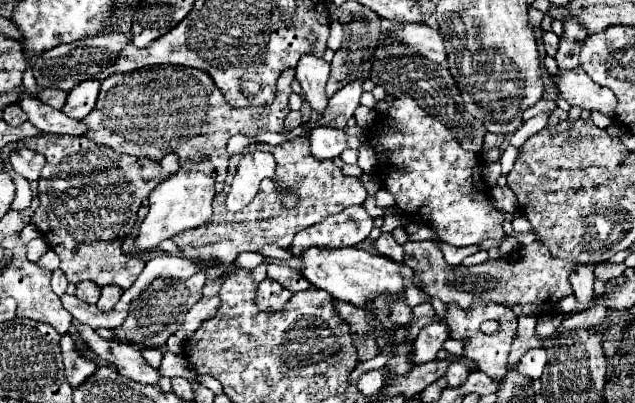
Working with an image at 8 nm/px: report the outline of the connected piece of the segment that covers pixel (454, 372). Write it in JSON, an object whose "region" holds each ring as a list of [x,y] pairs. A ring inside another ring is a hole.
{"region":[[[451,363],[451,367],[447,369],[447,383],[449,383],[449,387],[459,387],[459,385],[463,385],[465,381],[467,381],[467,375],[469,375],[469,369],[465,367],[465,365],[461,365],[461,363]]]}

